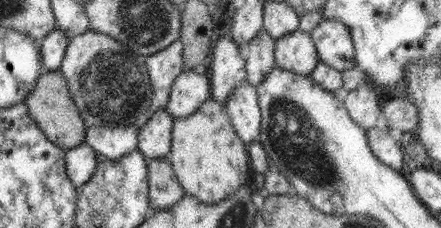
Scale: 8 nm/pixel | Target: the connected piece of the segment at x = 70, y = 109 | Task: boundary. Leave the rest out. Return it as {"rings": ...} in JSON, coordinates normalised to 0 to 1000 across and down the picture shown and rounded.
{"rings":[[[134,303],[100,311],[82,360],[79,386],[57,434],[54,456],[61,465],[68,518],[79,531],[98,592],[125,640],[141,654],[163,654],[193,632],[197,557],[179,504],[152,355]]]}

